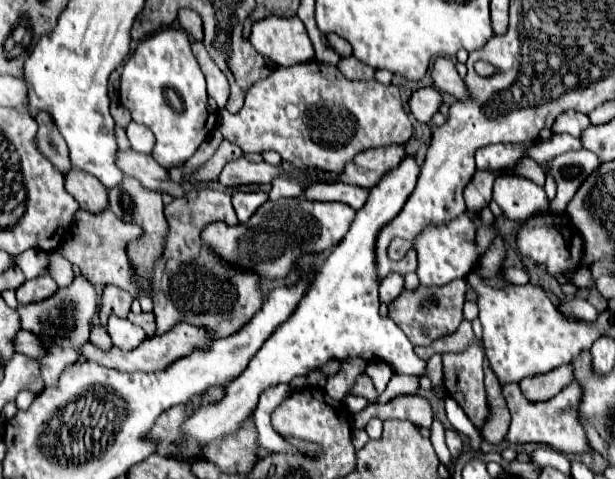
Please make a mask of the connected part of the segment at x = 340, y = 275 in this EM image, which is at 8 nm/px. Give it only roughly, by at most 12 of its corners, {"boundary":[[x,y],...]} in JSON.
{"boundary":[[413,154],[369,190],[293,316],[183,426],[181,462],[227,436],[268,386],[329,360],[423,374],[379,316],[373,244],[419,176]]}

